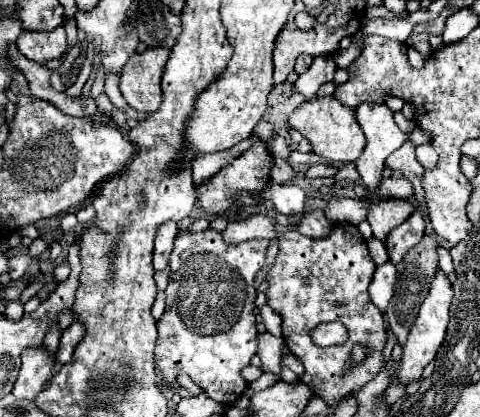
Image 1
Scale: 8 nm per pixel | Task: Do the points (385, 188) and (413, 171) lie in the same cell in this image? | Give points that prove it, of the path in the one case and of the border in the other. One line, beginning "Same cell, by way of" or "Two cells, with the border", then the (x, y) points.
Two cells, with the border (403, 176), (409, 182), (412, 182), (414, 188), (413, 198)

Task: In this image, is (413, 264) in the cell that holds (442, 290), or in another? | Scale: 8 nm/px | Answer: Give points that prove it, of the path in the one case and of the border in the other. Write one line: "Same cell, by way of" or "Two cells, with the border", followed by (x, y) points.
Two cells, with the border (402, 346), (407, 341), (409, 330), (418, 318), (420, 307), (428, 296), (432, 281), (434, 281), (437, 273), (437, 268), (439, 268)

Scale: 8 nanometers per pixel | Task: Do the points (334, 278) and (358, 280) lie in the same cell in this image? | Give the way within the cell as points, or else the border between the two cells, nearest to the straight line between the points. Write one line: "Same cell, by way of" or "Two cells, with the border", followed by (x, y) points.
Same cell, by way of (345, 275)

